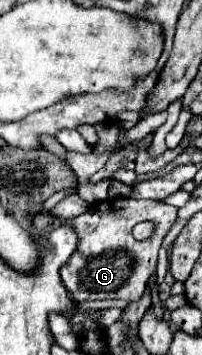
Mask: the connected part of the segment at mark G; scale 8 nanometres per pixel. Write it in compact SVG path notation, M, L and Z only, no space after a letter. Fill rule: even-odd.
M108 198L74 220L62 220L62 224L74 224L80 244L70 262L62 268L62 280L74 302L84 300L108 300L122 298L136 302L156 270L158 248L176 220L176 208L160 200L136 200L136 198ZM138 222L152 222L154 232L150 238L138 242L132 236L132 228Z

